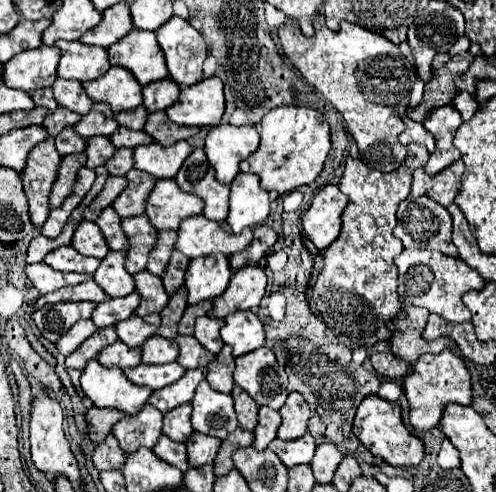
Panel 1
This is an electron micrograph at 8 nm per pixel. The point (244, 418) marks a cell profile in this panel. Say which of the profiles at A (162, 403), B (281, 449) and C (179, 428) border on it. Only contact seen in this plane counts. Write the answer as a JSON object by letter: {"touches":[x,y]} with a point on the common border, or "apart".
{"A":"apart","B":"apart","C":"apart"}

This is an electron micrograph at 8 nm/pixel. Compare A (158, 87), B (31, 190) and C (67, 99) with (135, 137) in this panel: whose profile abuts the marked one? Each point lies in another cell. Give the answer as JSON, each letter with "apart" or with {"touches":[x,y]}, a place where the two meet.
{"A":"apart","B":"apart","C":"apart"}

